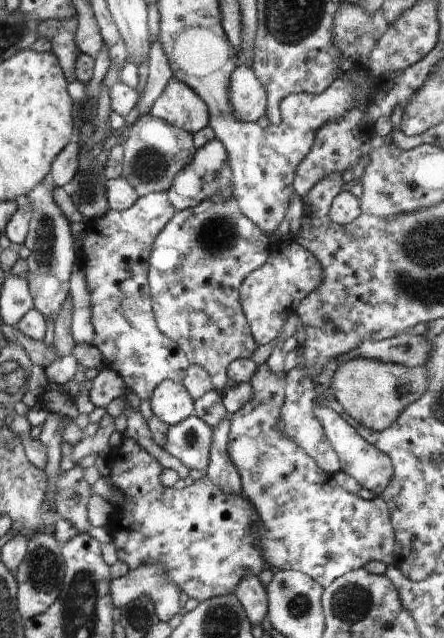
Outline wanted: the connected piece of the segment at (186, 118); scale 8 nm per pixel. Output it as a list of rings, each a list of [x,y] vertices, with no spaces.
[[[172,79],[149,114],[194,135],[208,126],[208,109],[205,100],[189,85]]]

